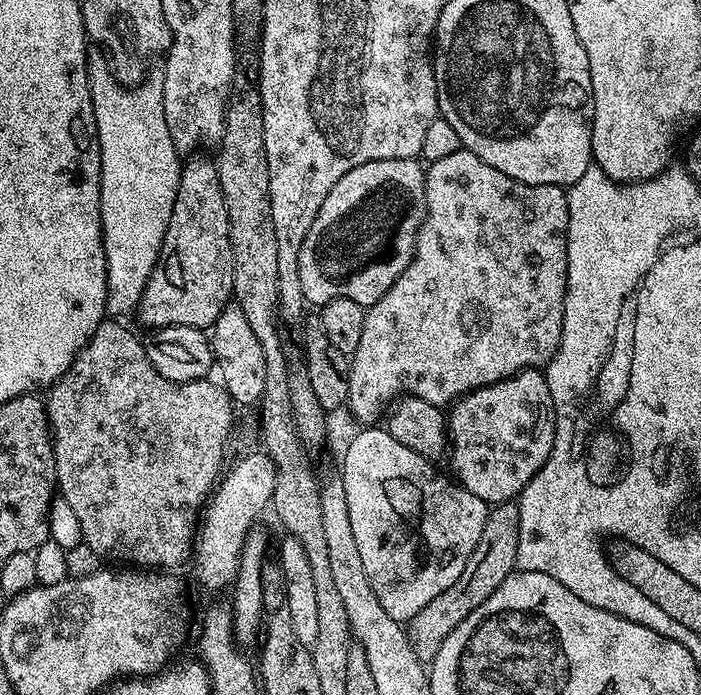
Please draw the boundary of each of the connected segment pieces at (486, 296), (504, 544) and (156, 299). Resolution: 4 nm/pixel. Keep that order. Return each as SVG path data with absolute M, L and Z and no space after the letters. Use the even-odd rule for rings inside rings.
M461 150L454 154L449 154L447 158L438 158L438 162L428 164L424 173L424 185L426 186L426 210L428 213L424 216L424 221L420 227L420 233L416 239L416 253L412 255L410 266L406 266L406 270L402 270L402 274L394 282L394 286L390 286L390 290L386 290L386 294L382 294L382 298L378 298L378 302L374 302L371 308L367 309L362 322L362 338L358 342L358 350L354 350L354 354L350 358L348 365L348 381L350 382L350 390L348 391L347 411L352 411L352 416L364 426L372 426L377 423L376 420L385 415L386 406L391 405L397 398L405 396L417 396L426 402L437 406L451 405L453 400L460 399L467 392L472 392L476 388L481 388L487 384L493 384L499 380L504 380L508 376L512 376L516 372L521 372L527 368L537 370L543 369L554 358L554 354L560 345L562 338L562 318L564 317L564 299L566 298L566 286L568 285L568 194L561 185L558 184L523 184L514 178L510 178L506 174L502 174L502 170L494 170L494 166L486 166L486 162L482 162L482 158L478 158L478 154Z
M509 502L495 505L489 511L486 526L482 526L482 538L478 538L478 546L474 546L474 554L470 554L466 566L462 570L462 574L458 574L454 586L442 590L442 594L438 594L438 598L426 602L426 606L422 610L418 610L418 614L414 614L412 620L407 621L408 641L425 666L431 665L432 659L438 654L438 649L442 647L442 642L446 642L446 638L450 638L450 634L458 626L458 622L462 622L462 618L466 618L466 614L474 614L474 610L478 610L478 606L482 606L482 602L486 602L486 598L490 598L490 594L494 594L494 590L498 590L498 586L502 586L502 582L506 582L506 578L516 568L519 521L519 503Z
M192 154L183 161L180 169L180 181L178 182L178 194L174 198L174 210L170 214L170 226L166 226L164 241L160 247L160 256L156 259L156 264L152 268L150 278L146 282L146 290L142 290L142 298L138 309L138 317L148 330L165 328L166 326L194 326L195 328L211 329L212 323L222 314L222 310L233 299L232 287L234 286L234 270L232 269L232 247L230 246L230 222L226 214L226 202L222 194L222 186L218 178L218 170L211 159L207 160L207 155Z

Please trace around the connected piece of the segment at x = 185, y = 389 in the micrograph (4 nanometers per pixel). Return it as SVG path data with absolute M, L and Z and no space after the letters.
M116 318L105 319L94 330L88 345L77 354L74 362L56 379L46 392L46 407L48 409L48 428L52 431L52 449L54 450L54 466L56 467L56 486L59 495L74 510L78 523L82 526L82 542L100 556L101 561L121 560L124 566L139 566L144 570L176 570L179 564L189 563L190 553L198 531L198 521L202 509L208 503L218 481L222 476L224 464L224 447L228 444L228 435L232 432L232 408L234 402L228 392L215 379L191 380L190 382L174 382L162 378L158 370L146 358L141 337L136 337L128 328L123 328Z

